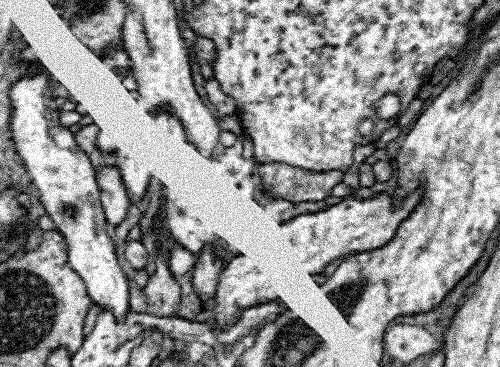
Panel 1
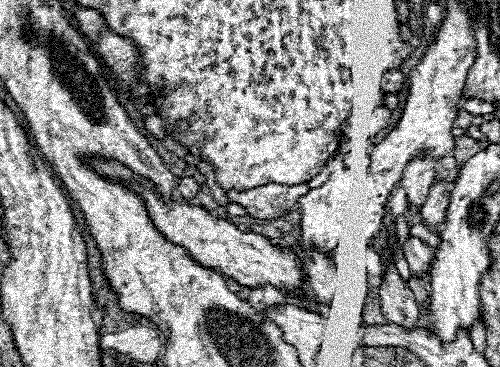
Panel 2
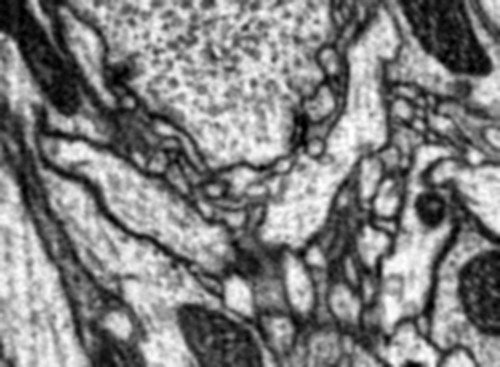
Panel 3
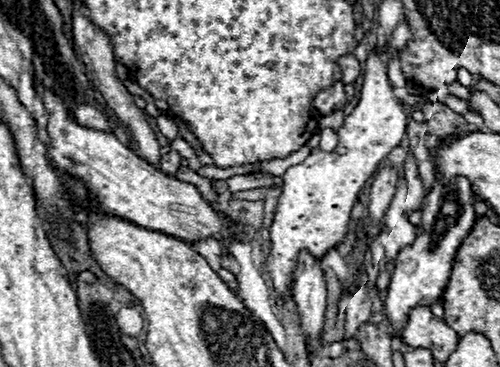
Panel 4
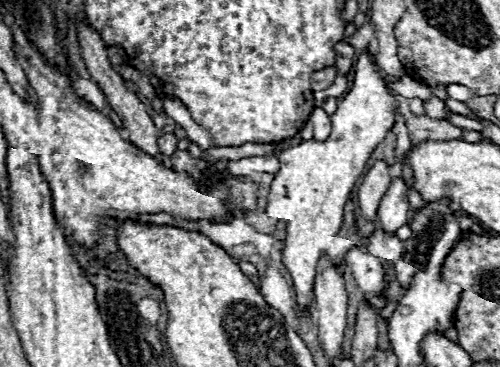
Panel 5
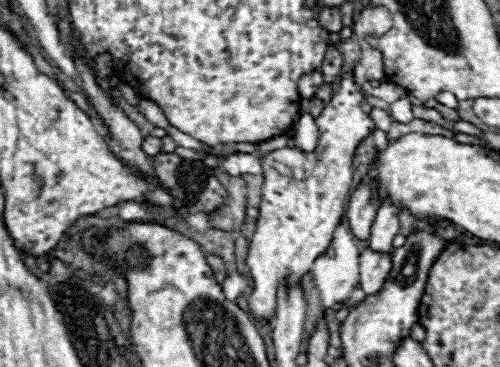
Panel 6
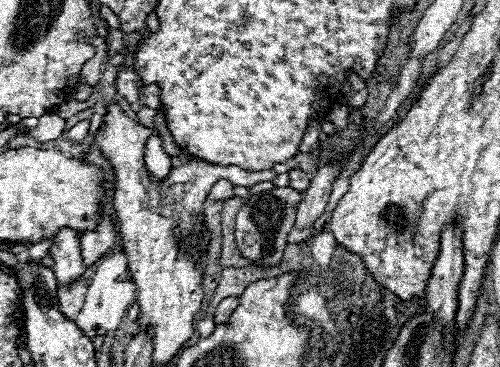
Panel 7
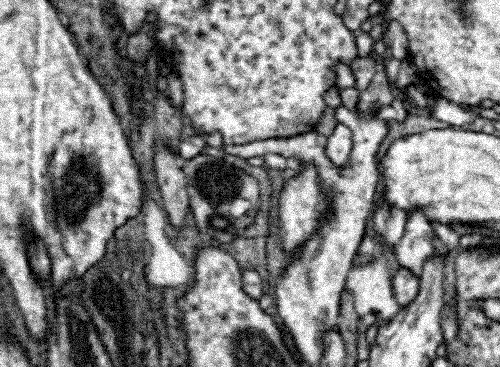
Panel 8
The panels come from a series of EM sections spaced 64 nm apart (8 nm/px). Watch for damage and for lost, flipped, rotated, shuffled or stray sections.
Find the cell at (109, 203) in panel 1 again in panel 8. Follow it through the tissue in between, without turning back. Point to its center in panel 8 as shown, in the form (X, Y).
(416, 246)

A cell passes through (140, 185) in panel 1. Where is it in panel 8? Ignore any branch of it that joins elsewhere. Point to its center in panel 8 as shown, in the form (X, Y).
(390, 224)

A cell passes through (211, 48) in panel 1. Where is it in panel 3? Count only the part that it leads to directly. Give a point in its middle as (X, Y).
(329, 59)

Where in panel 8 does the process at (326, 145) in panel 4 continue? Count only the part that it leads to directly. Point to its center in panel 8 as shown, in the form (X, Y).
(339, 145)

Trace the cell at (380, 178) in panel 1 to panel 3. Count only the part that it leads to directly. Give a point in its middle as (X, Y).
(159, 163)

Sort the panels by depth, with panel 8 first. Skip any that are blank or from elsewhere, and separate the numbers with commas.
8, 7, 6, 5, 4, 3, 2, 1

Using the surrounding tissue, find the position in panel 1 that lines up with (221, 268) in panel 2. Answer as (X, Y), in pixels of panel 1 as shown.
(342, 251)

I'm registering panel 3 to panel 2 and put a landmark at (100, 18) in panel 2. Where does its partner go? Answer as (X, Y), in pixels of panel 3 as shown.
(64, 2)

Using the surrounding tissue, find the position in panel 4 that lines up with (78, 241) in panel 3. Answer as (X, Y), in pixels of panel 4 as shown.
(86, 237)

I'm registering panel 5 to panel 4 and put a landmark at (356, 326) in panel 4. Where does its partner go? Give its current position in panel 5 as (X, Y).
(364, 341)

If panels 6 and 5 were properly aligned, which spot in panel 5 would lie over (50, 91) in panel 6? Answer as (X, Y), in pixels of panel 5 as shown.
(63, 80)

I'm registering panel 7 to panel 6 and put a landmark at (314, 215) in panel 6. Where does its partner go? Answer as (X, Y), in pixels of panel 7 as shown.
(155, 235)

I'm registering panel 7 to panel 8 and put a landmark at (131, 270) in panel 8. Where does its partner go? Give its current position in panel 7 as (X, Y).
(346, 305)

